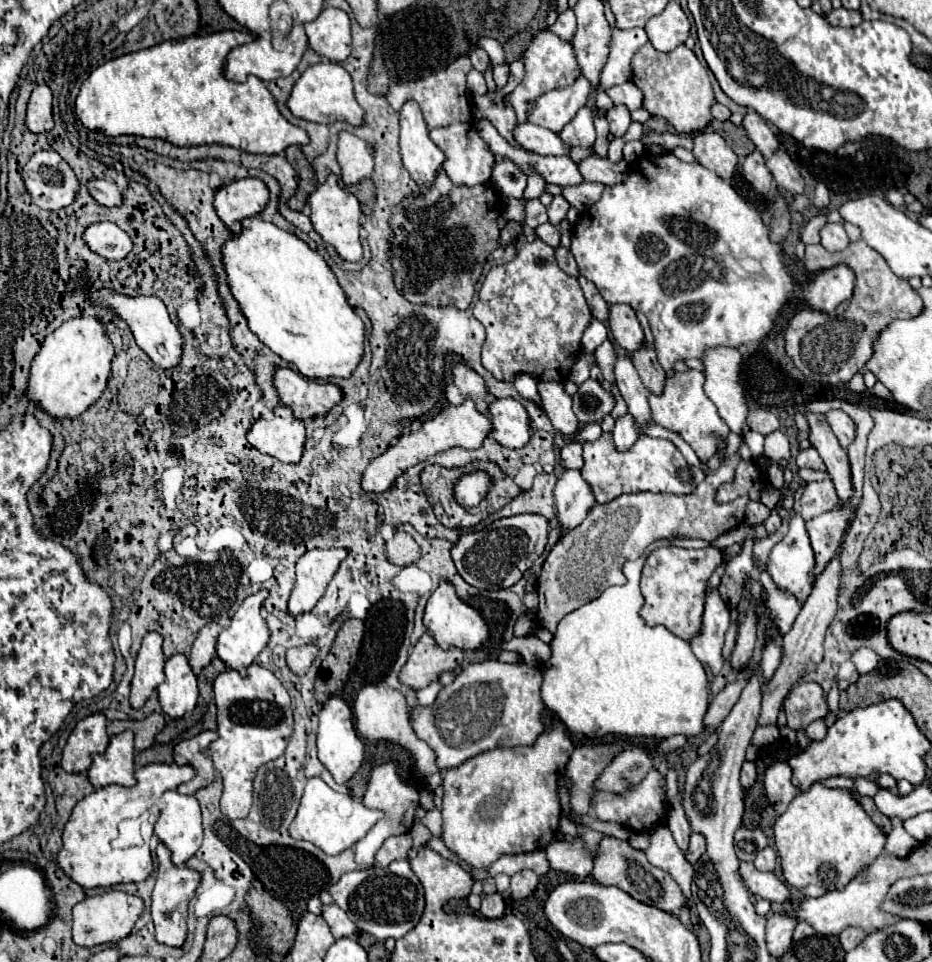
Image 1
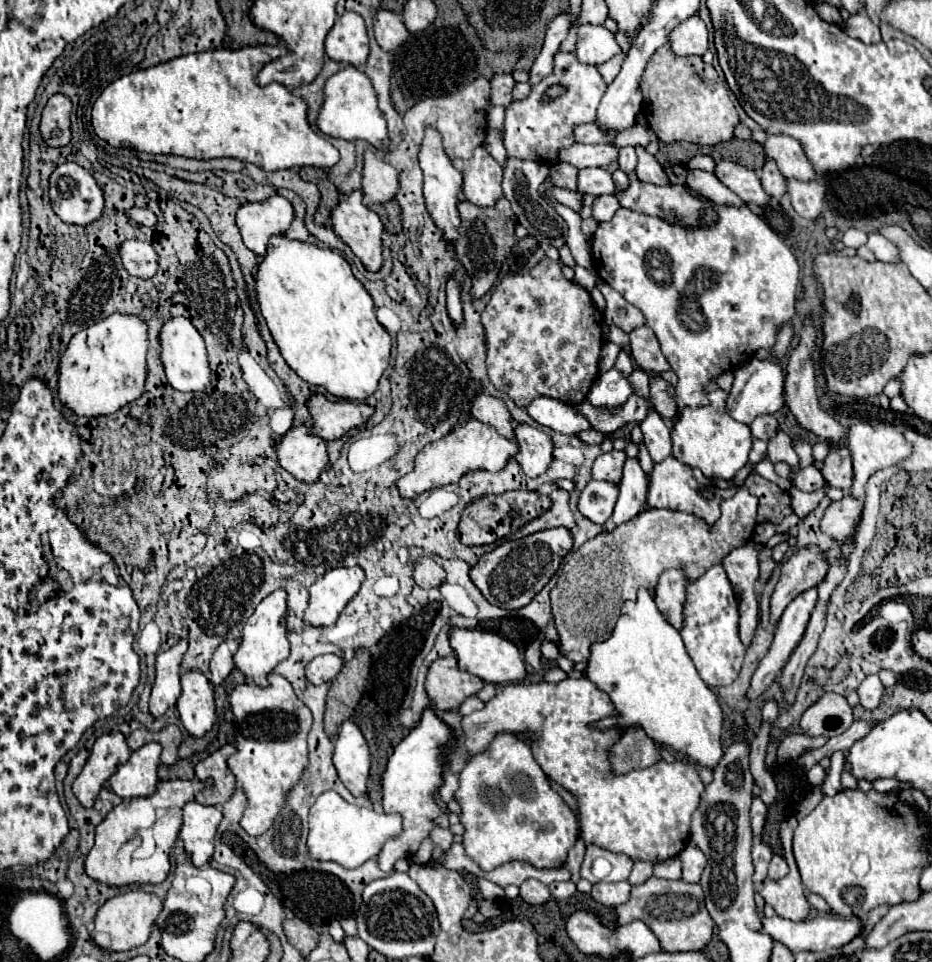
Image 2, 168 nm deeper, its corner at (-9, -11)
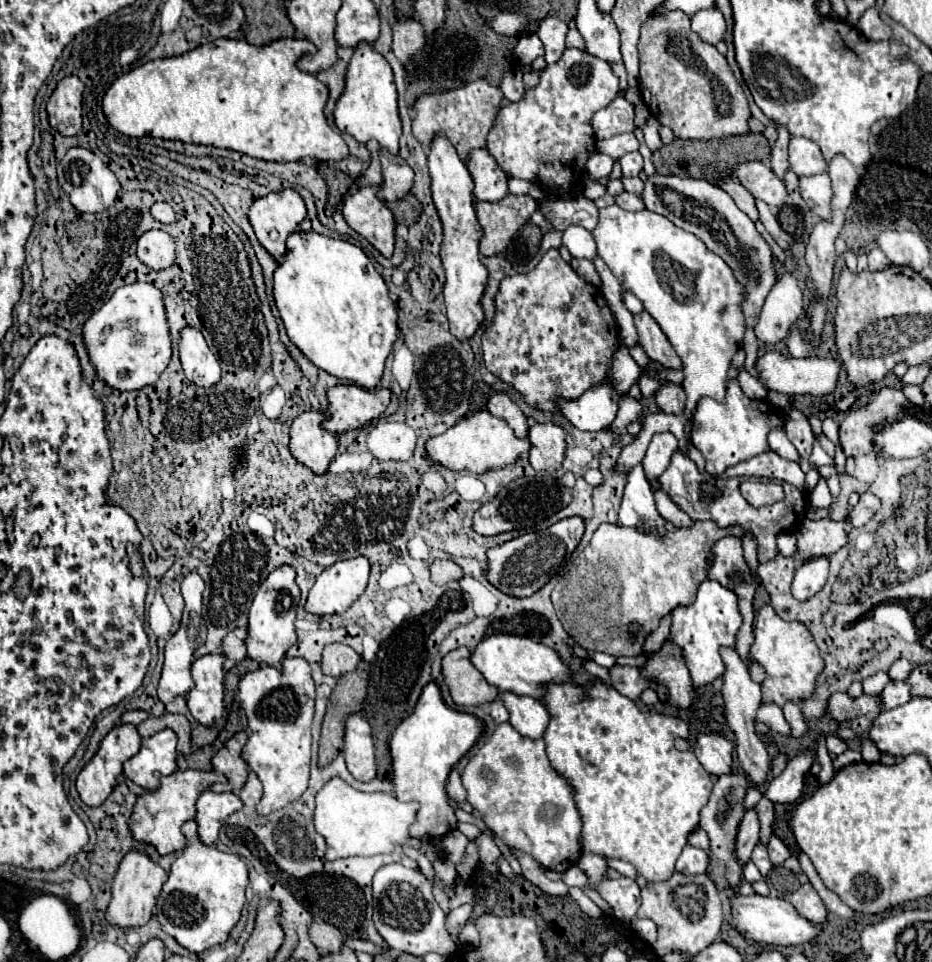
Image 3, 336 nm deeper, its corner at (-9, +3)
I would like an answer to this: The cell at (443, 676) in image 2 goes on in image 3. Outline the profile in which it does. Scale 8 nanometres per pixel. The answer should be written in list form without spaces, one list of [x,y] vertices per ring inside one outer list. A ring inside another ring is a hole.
[[[455,648],[441,660],[441,674],[457,706],[477,706],[497,700],[499,688],[489,684],[469,660],[469,648]]]

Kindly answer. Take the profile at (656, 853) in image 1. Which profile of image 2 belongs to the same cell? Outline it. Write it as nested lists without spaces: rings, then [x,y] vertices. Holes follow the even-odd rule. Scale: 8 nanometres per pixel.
[[[679,856],[677,858],[671,858],[663,864],[657,864],[655,872],[653,872],[657,878],[679,878],[681,876],[681,862],[679,862]]]

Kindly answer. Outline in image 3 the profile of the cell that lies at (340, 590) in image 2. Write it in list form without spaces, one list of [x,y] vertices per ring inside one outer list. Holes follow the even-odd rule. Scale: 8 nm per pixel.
[[[363,556],[339,560],[325,568],[305,602],[311,614],[343,614],[365,590],[369,578],[369,560]]]

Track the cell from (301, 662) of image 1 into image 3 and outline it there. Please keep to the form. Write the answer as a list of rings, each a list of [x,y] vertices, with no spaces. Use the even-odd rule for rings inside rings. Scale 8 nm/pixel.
[[[327,644],[323,650],[323,660],[321,660],[321,668],[327,676],[339,678],[345,672],[351,672],[353,668],[357,668],[361,656],[345,646],[345,644]]]

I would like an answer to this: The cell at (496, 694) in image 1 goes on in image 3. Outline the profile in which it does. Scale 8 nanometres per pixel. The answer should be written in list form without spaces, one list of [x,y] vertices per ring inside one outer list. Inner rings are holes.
[[[589,680],[587,684],[573,684],[573,682],[553,684],[551,682],[551,684],[545,686],[545,696],[541,700],[543,700],[543,706],[547,708],[547,712],[551,716],[549,726],[545,730],[545,736],[543,736],[545,746],[547,746],[547,756],[549,756],[551,766],[567,780],[567,784],[573,790],[577,810],[579,810],[579,814],[583,818],[583,832],[581,832],[583,852],[593,852],[593,854],[601,854],[601,856],[609,856],[609,858],[621,858],[621,860],[631,862],[635,866],[635,870],[647,880],[667,880],[669,874],[675,870],[675,862],[677,862],[677,856],[681,854],[681,848],[687,844],[687,836],[699,826],[699,810],[707,804],[709,792],[713,788],[713,782],[711,782],[707,770],[697,760],[695,752],[693,750],[679,752],[673,746],[673,740],[675,740],[677,732],[689,732],[687,724],[683,720],[679,720],[679,718],[665,716],[665,714],[655,714],[655,712],[643,714],[635,706],[635,702],[631,702],[627,696],[619,694],[611,684],[595,682],[595,680]]]

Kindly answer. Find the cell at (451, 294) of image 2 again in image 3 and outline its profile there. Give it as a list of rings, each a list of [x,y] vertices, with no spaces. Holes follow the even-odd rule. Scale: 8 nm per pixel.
[[[439,132],[435,134],[429,148],[429,174],[431,174],[431,196],[439,218],[443,222],[443,242],[441,242],[441,262],[445,268],[445,306],[447,318],[453,336],[459,340],[467,340],[473,336],[477,326],[483,322],[481,296],[487,282],[487,270],[481,264],[479,254],[479,238],[481,228],[473,208],[473,180],[465,166],[465,162],[457,156],[453,144]]]

